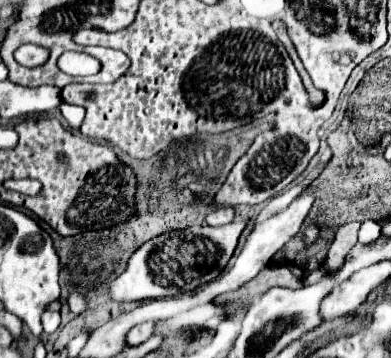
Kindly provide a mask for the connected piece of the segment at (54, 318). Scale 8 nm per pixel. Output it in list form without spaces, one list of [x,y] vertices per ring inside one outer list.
[[[46,310],[46,312],[42,314],[42,326],[44,326],[44,332],[46,332],[46,334],[52,334],[52,332],[60,326],[60,312]]]

